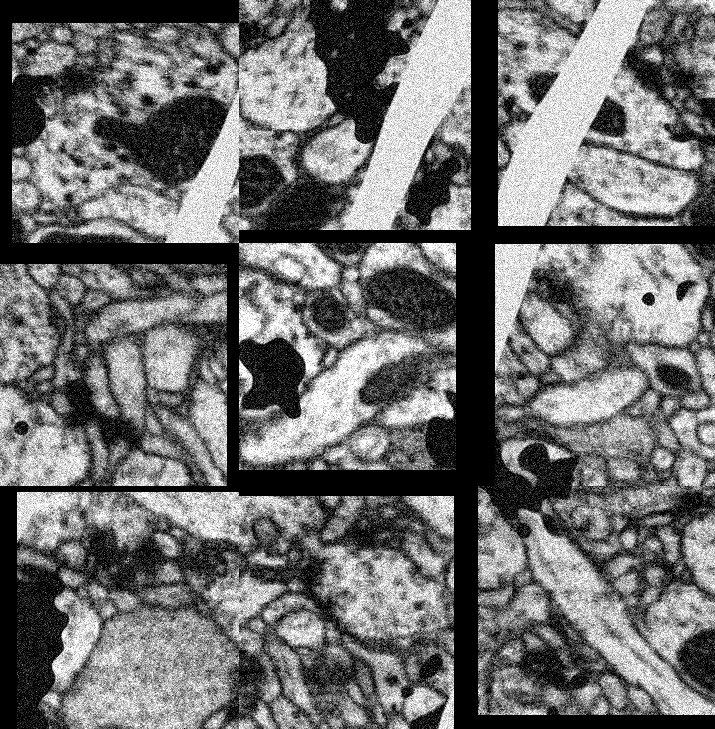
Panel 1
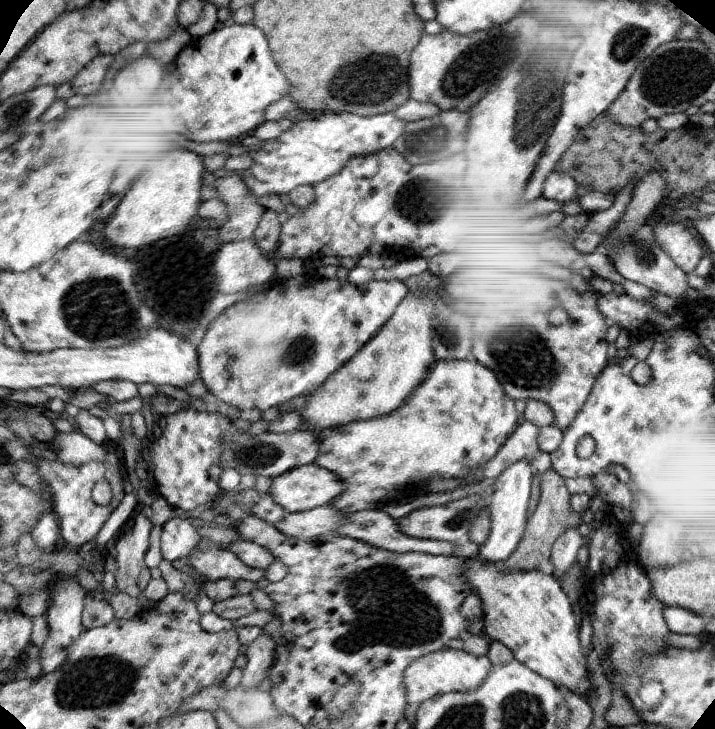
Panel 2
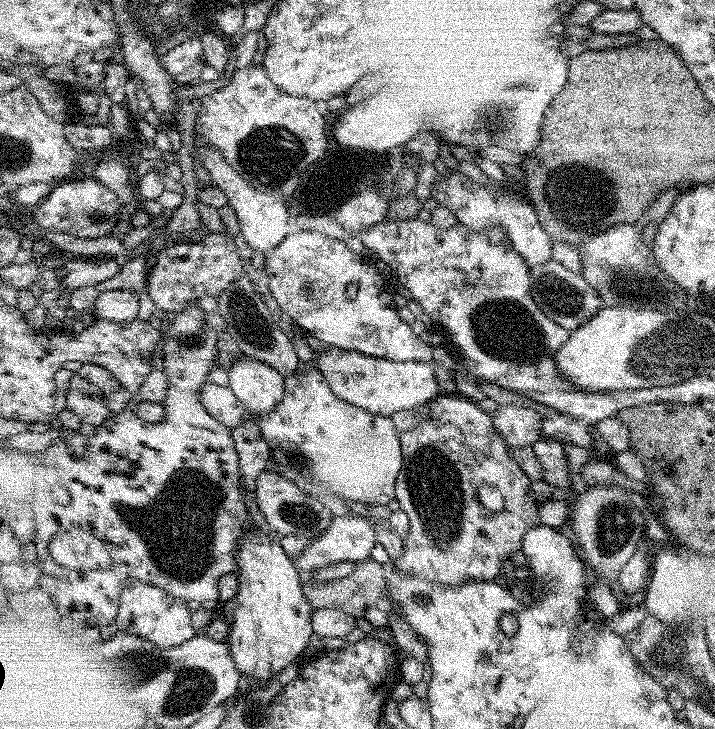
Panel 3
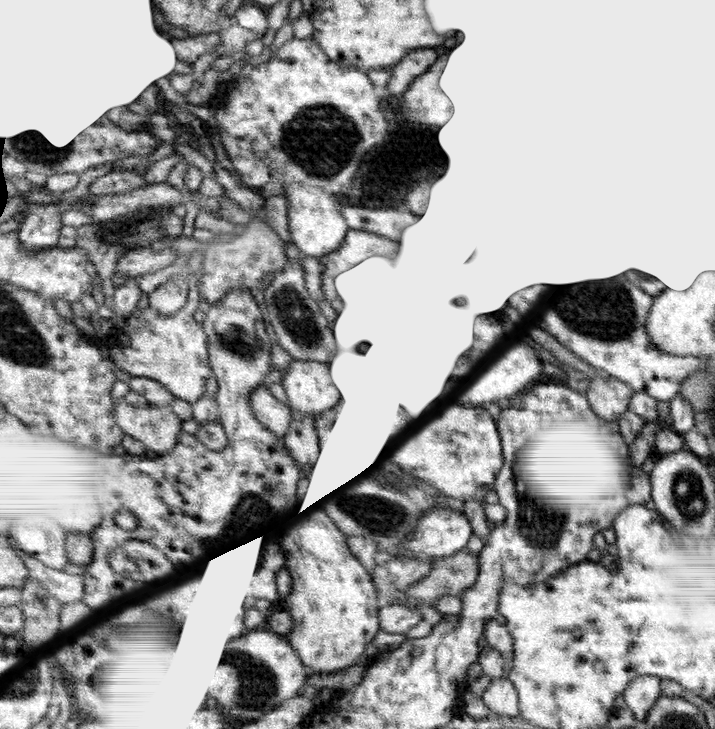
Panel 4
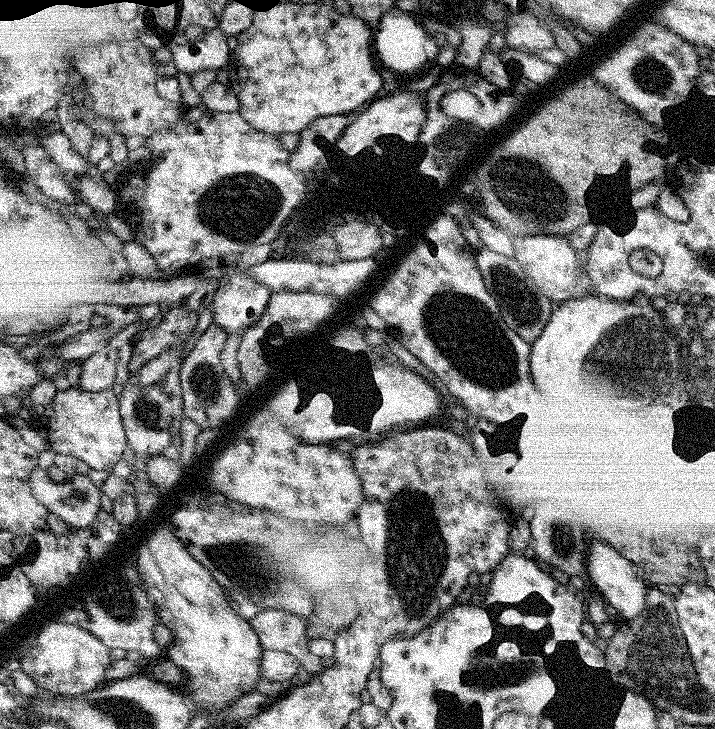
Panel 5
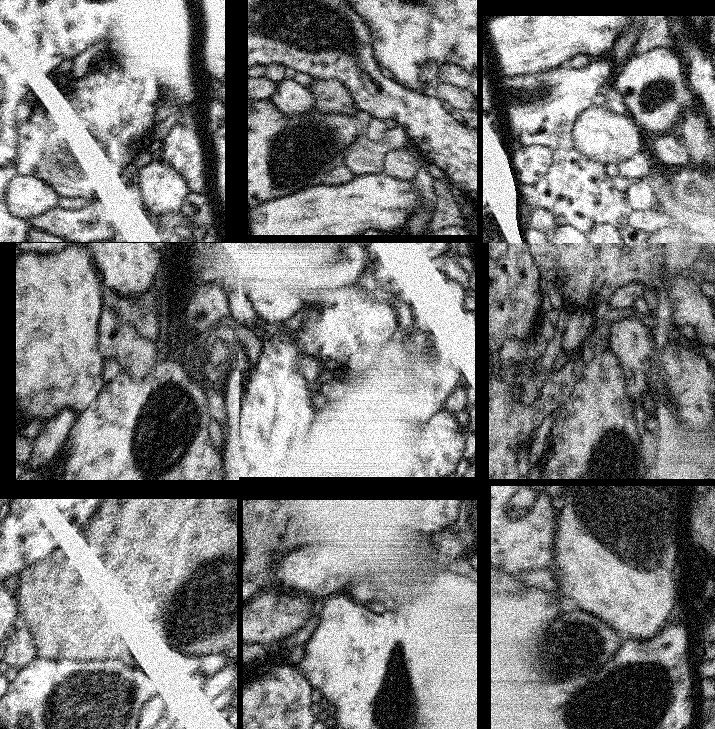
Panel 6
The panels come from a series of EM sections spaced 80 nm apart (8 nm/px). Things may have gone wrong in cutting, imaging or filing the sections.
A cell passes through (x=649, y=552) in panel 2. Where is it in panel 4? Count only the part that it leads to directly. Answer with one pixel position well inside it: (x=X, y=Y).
(x=501, y=697)

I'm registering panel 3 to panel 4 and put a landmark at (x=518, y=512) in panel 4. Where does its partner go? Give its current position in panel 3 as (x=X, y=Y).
(x=417, y=517)

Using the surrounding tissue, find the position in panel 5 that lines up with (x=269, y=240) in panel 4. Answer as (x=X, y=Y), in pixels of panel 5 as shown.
(x=191, y=316)

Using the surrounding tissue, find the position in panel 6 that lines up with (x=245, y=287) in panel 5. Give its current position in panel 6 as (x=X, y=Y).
(x=5, y=195)

